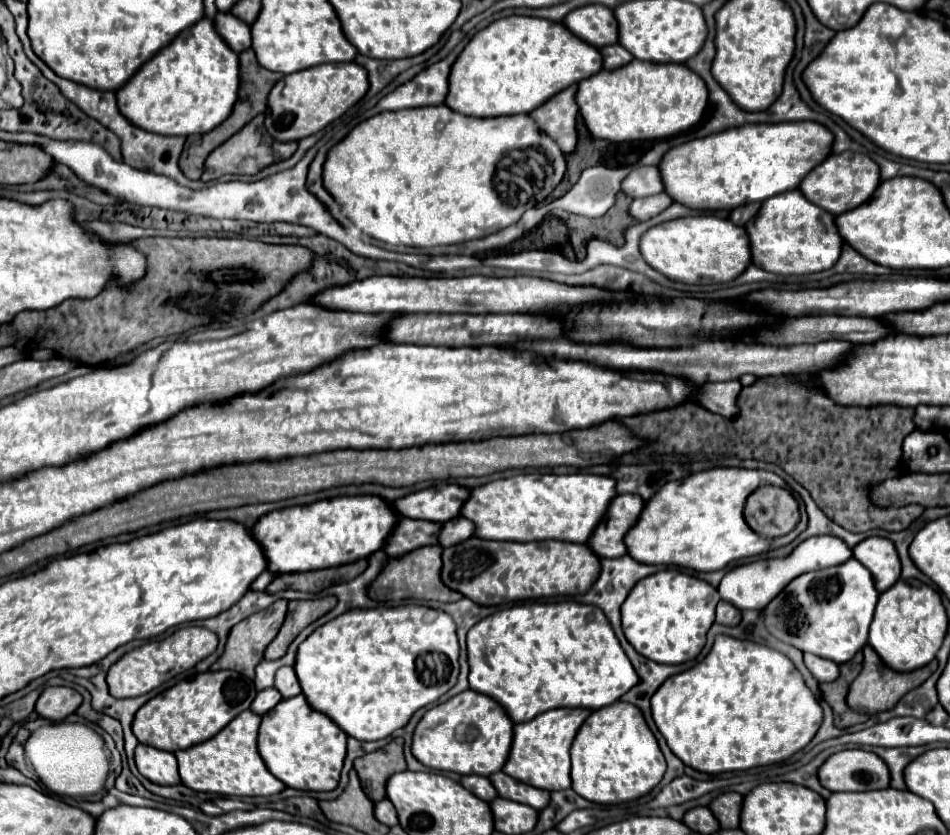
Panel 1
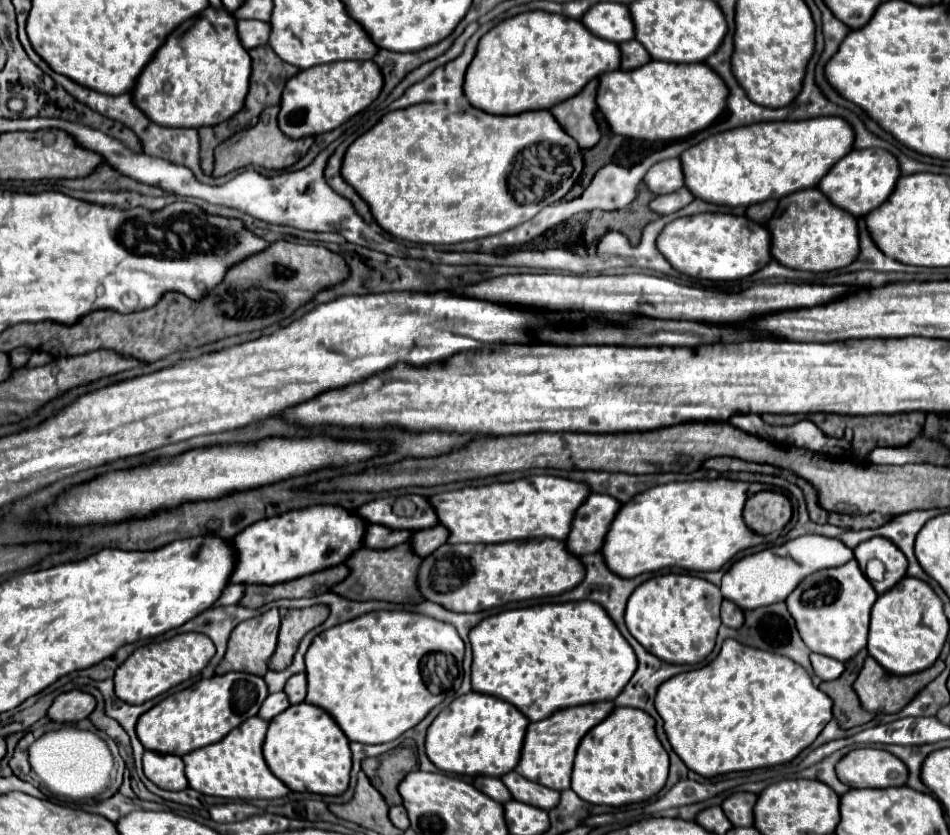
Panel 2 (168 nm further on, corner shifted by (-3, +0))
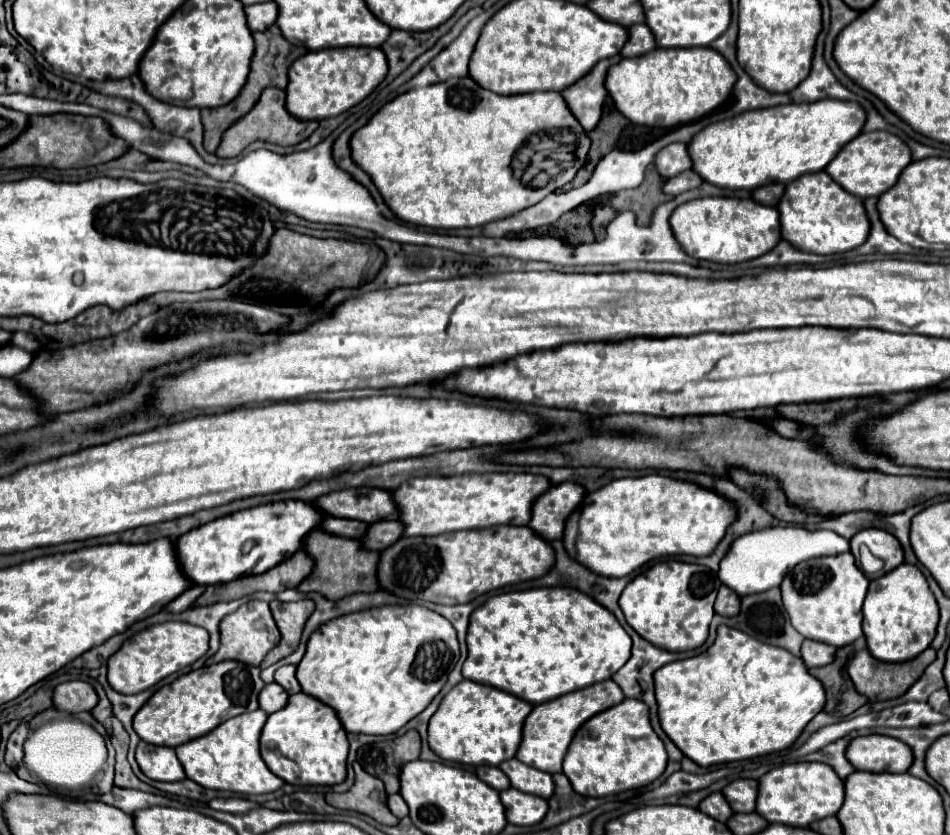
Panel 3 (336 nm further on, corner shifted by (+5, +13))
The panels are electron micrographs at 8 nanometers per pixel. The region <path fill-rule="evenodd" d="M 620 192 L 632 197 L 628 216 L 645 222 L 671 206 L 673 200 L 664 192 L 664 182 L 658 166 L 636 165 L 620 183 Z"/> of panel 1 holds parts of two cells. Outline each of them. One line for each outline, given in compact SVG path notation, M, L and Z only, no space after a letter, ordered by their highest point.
M636 165L620 183L620 192L638 199L664 192L664 182L658 166Z
M662 192L650 197L632 199L628 207L628 216L636 222L645 222L671 206L673 200L668 193Z

